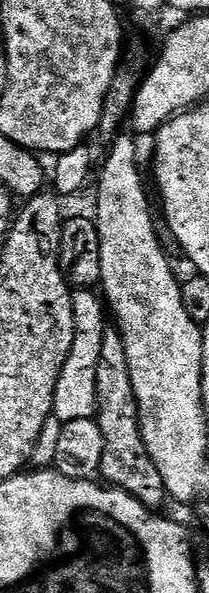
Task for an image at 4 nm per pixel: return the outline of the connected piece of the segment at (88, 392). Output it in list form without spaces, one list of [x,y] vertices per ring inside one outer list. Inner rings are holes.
[[[78,289],[72,294],[74,341],[64,366],[60,368],[52,404],[52,416],[62,423],[74,419],[93,419],[96,413],[95,375],[106,330],[106,309],[98,297],[96,302],[94,294],[92,289]]]

